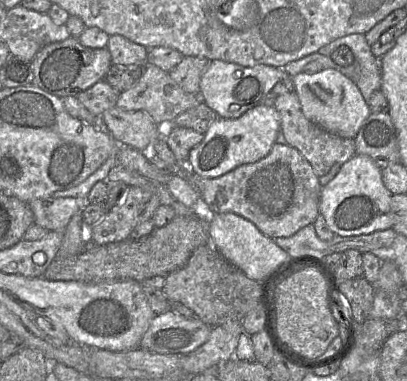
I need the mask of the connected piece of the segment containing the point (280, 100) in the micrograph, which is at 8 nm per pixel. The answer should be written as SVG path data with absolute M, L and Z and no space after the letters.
M294 92L280 94L276 97L274 108L280 116L280 131L287 144L297 149L310 163L316 175L323 176L336 164L343 164L356 155L354 138L344 138L330 133L308 120L301 108L299 99Z

